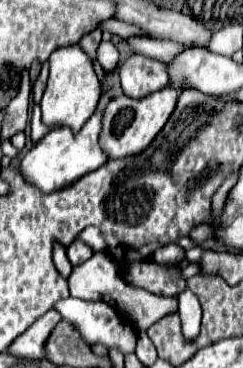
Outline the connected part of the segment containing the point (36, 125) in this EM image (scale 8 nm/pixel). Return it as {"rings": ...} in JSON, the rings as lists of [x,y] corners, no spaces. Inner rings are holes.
{"rings":[[[34,103],[31,116],[31,138],[33,138],[33,140],[37,140],[39,136],[45,136],[45,132],[47,132],[47,130],[51,130],[51,128],[49,128],[49,126],[45,126],[45,124],[41,122],[40,105]]]}

